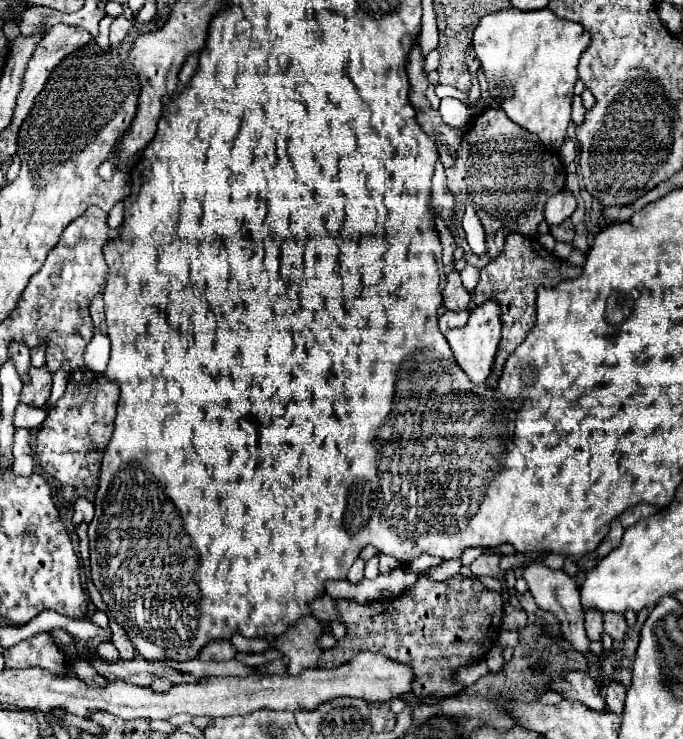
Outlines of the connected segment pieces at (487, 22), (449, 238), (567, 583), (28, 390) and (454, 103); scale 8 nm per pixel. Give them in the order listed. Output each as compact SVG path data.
M515 7L485 15L475 33L473 47L487 73L487 83L499 99L507 117L539 135L553 149L559 149L571 121L571 97L577 81L577 63L589 45L589 33L573 21L557 19L549 9L519 11Z
M436 217L435 223L440 232L441 243L443 245L442 262L444 265L448 265L453 262L453 253L458 246L452 232L446 228L444 222L439 217Z
M539 563L527 565L525 571L523 571L523 579L527 581L531 595L535 597L535 603L537 603L543 611L551 611L551 613L561 621L561 631L563 631L565 639L571 641L571 645L573 645L579 653L583 653L589 661L593 661L591 651L589 651L591 641L587 639L585 627L583 627L583 609L581 609L579 589L577 589L575 579L569 577L569 575L565 575L561 569L549 569L549 567L539 565Z
M43 365L39 369L31 367L31 379L23 383L21 389L21 403L33 405L33 407L43 407L47 403L47 397L51 393L51 373Z
M445 97L441 99L441 105L439 105L439 113L443 117L443 121L451 127L463 127L467 125L467 121L471 119L473 111L469 105L465 105L463 101L459 99L453 99L453 97Z

